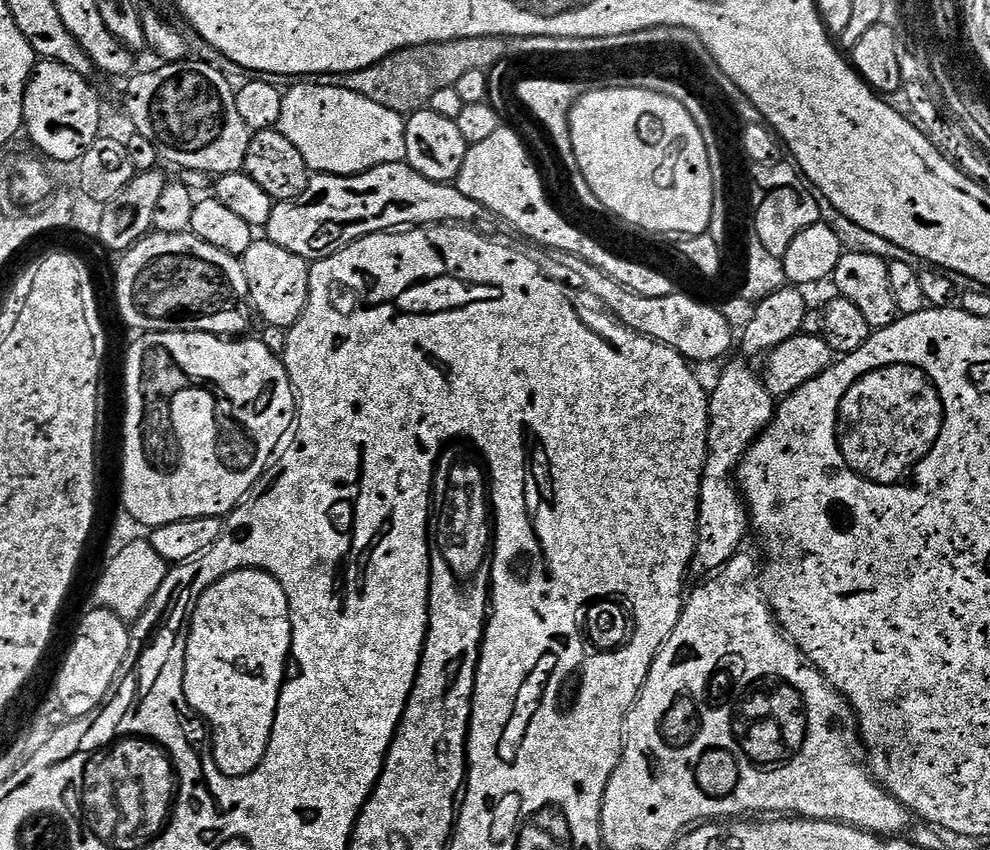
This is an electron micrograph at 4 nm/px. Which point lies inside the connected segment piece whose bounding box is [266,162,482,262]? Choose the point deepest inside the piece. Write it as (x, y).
(333, 212)

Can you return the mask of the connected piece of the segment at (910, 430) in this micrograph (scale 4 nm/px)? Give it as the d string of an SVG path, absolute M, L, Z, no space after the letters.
M880 364L876 368L868 368L868 372L860 372L848 388L844 388L844 396L840 396L840 404L832 408L832 420L840 424L868 424L868 428L832 428L836 432L836 448L936 448L940 444L940 436L944 436L944 428L948 428L948 404L944 404L944 392L940 392L940 384L912 384L918 374L906 368L898 368L900 364L890 364L890 370L880 372Z

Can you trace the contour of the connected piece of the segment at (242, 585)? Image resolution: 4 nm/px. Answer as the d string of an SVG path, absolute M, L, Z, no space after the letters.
M241 568L199 593L188 643L182 648L184 693L192 711L203 719L205 716L212 727L212 756L225 776L245 776L262 762L274 726L280 689L286 679L284 663L289 663L291 650L292 617L288 615L288 599L269 572Z

